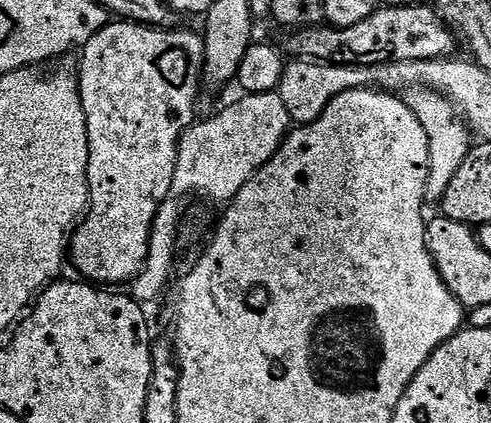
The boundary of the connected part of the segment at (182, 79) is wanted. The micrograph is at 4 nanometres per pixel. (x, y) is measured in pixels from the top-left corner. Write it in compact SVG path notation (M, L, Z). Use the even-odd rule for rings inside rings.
M112 20L99 30L85 46L80 58L80 95L82 108L86 112L86 132L88 133L88 204L89 207L76 229L70 235L70 266L77 270L81 279L104 288L119 287L119 282L131 284L148 265L148 253L152 247L152 225L160 211L160 205L169 201L176 175L176 161L180 136L185 129L197 121L196 101L200 98L200 82L204 78L204 40L199 33L191 34L185 28L157 28L141 26L139 22Z

